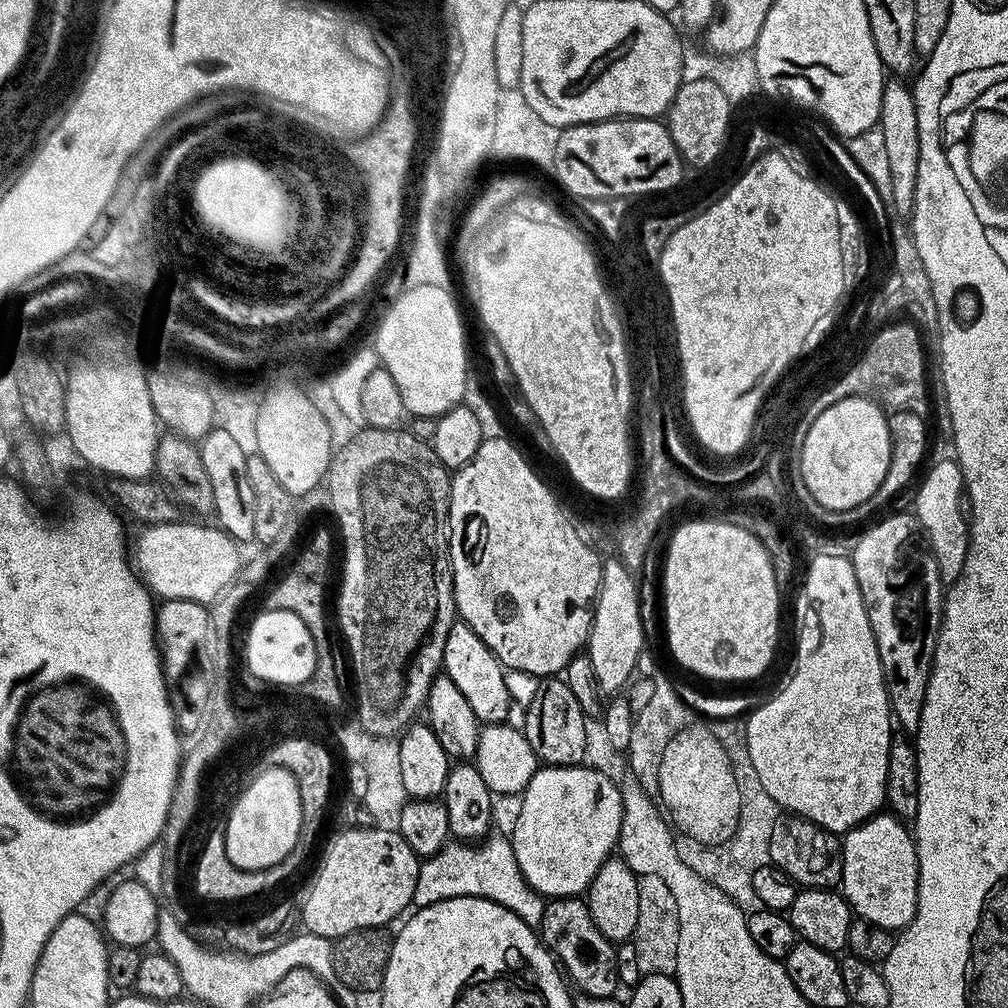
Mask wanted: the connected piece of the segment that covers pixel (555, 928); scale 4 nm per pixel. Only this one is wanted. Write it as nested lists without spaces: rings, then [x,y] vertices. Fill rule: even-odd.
[[[575,896],[549,899],[544,905],[538,935],[544,947],[562,965],[567,979],[573,985],[576,983],[583,995],[593,998],[612,998],[617,995],[616,949],[613,941],[607,940],[598,926],[594,926],[594,918],[590,918],[590,910],[583,899]]]

